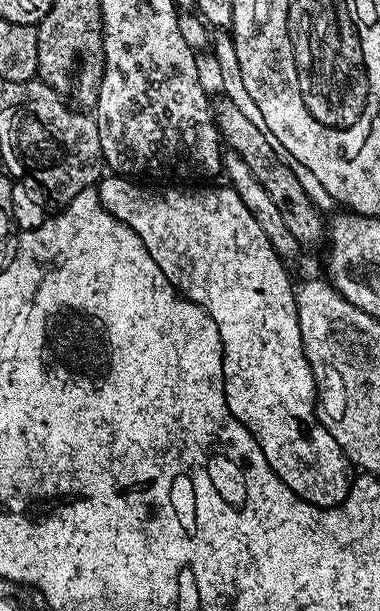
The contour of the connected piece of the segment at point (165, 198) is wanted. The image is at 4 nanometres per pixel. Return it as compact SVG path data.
M126 176L103 177L96 186L98 196L102 200L102 207L113 218L120 220L128 228L132 228L136 232L136 236L140 236L144 248L148 248L152 260L156 260L160 272L164 272L164 276L172 283L179 294L189 298L197 306L205 308L212 316L212 320L216 320L216 328L220 332L220 340L222 341L222 387L226 393L226 403L235 418L246 418L246 410L242 410L242 406L246 406L246 394L250 394L250 390L246 390L246 382L250 382L250 378L254 378L254 366L258 366L258 362L262 362L262 354L298 354L298 349L302 346L301 330L297 320L296 286L295 283L290 283L290 274L286 271L289 270L287 263L283 262L282 258L273 250L272 244L268 242L263 229L256 224L255 217L248 212L248 208L240 200L240 196L229 185L222 184L219 190L198 190L202 188L149 190L148 187L137 186L134 182L137 181Z

